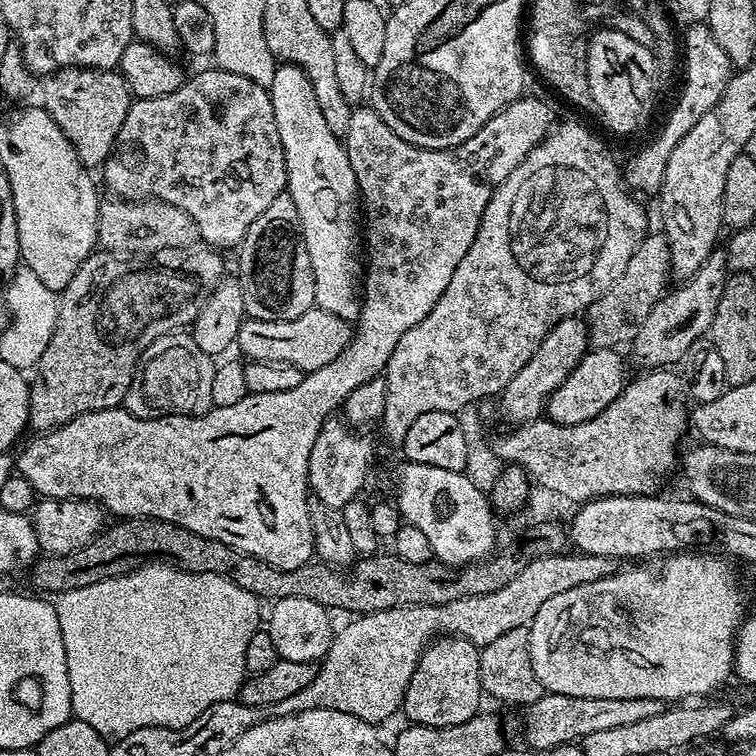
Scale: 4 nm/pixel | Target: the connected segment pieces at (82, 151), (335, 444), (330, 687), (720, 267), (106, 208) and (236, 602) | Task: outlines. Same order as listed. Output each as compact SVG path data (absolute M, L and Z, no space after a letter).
M63 68L43 79L46 82L45 110L70 141L85 168L99 169L112 152L118 130L122 130L122 122L126 122L128 108L133 102L124 77L119 71L106 68Z
M340 418L326 421L322 430L318 430L318 438L314 438L314 450L310 450L308 487L311 495L326 502L326 506L343 510L351 500L357 499L361 495L360 491L367 486L376 448L372 445L371 438L363 436L364 434Z
M575 550L563 556L547 556L528 563L502 590L490 594L478 594L458 598L449 604L414 606L365 612L357 615L345 628L335 629L332 644L319 661L314 682L298 690L298 694L278 702L272 709L274 716L293 716L302 710L342 710L342 714L354 714L362 722L380 726L383 720L399 713L404 706L406 686L418 666L424 649L438 636L461 636L477 646L495 640L506 630L528 628L534 614L550 598L574 590L574 586L586 586L586 582L598 582L598 578L613 576L621 571L621 561L606 554L586 554Z
M717 250L710 254L710 258L706 258L706 262L702 262L702 266L698 266L693 276L681 283L684 284L681 288L673 287L665 291L654 310L646 314L646 322L642 322L630 345L632 360L640 370L671 369L676 366L672 364L691 353L694 342L705 339L711 333L714 310L718 310L718 298L722 298L729 275L728 253Z
M108 198L100 205L96 238L99 247L114 256L152 256L163 248L184 248L197 243L198 233L190 214L178 210L178 206L161 200L137 200L129 202Z
M149 562L135 572L125 572L122 576L111 576L108 580L94 582L90 586L59 593L54 603L58 626L62 630L62 642L66 646L73 717L94 726L98 734L102 734L109 742L126 738L126 734L134 734L134 730L143 728L185 728L190 726L190 722L194 722L194 718L198 718L198 714L202 714L202 710L210 710L214 702L233 699L246 679L246 645L250 643L250 638L254 638L262 624L261 601L242 590L242 586L221 576L183 572L159 562Z

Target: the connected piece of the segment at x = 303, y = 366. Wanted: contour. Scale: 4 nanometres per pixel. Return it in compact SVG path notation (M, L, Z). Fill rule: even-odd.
M314 306L306 310L306 314L298 314L298 318L293 320L245 319L236 335L235 347L240 348L239 355L248 356L244 358L249 361L289 364L299 372L307 374L334 362L334 358L338 358L338 354L346 350L353 331L353 325L349 321L338 318L338 314L330 314Z

